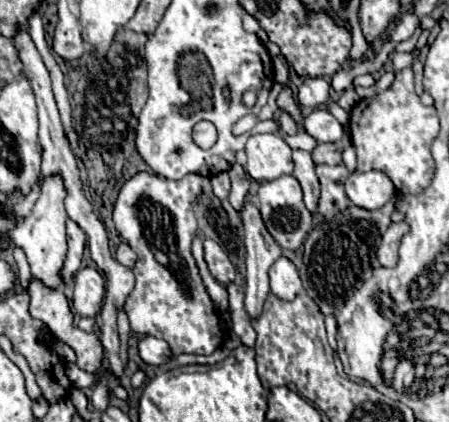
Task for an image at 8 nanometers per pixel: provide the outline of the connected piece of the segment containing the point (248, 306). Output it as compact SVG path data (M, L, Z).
M253 203L243 207L245 247L247 247L247 275L245 275L245 311L259 317L263 301L269 293L267 271L275 259L281 257L281 247L267 231L259 209Z

